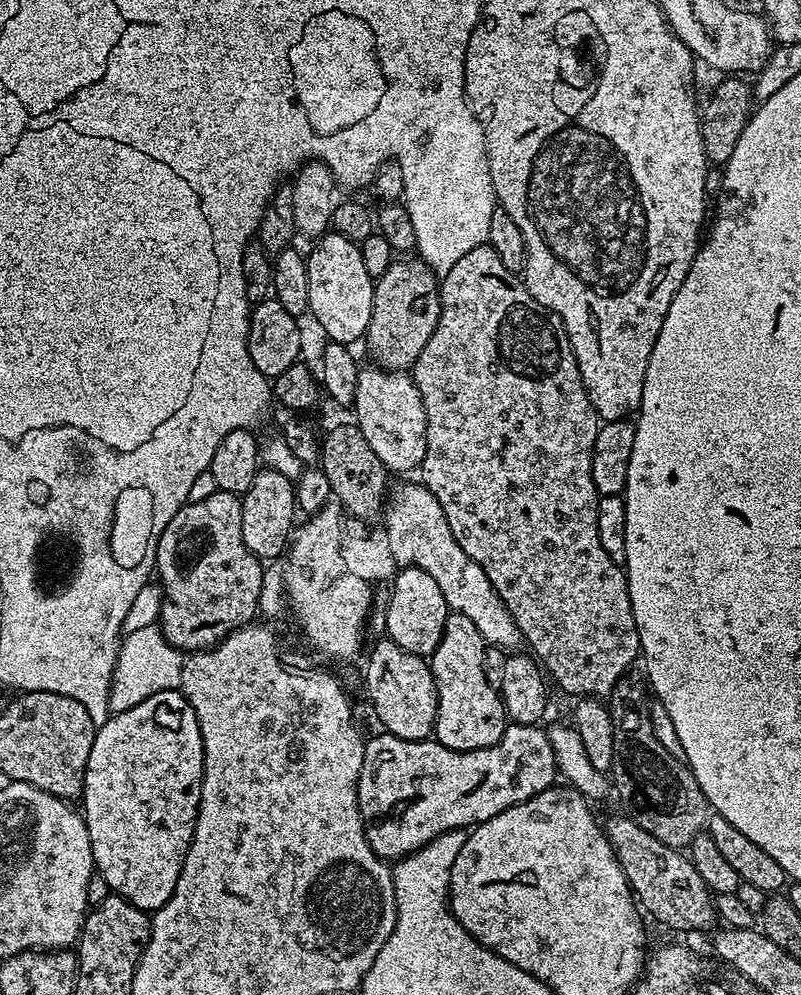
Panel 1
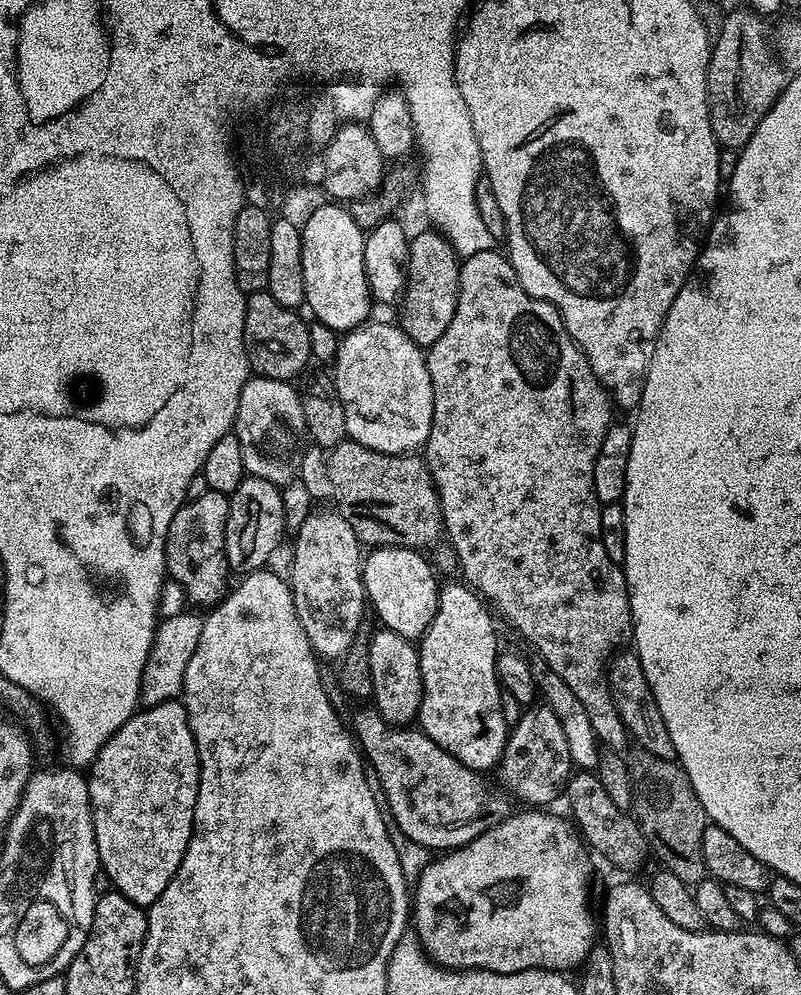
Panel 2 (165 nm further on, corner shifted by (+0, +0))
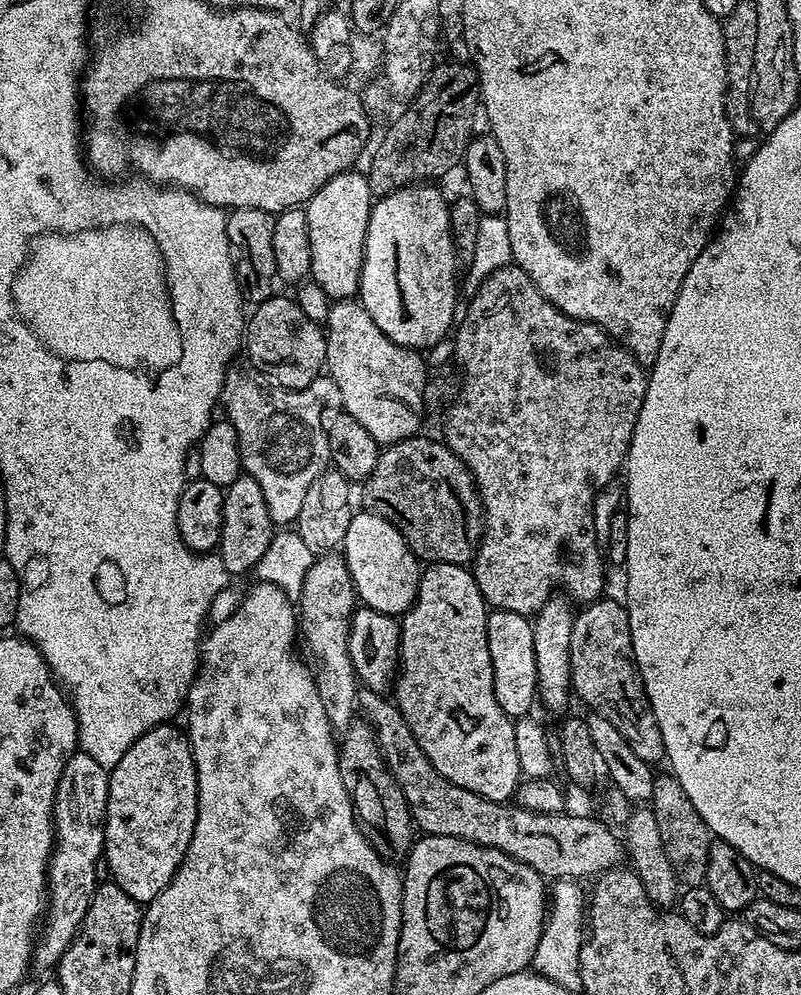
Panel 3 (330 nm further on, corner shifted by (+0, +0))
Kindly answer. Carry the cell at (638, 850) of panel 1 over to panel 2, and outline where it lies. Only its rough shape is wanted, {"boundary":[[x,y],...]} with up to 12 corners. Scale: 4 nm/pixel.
{"boundary":[[573,771],[566,801],[583,843],[632,872],[648,841],[595,771]]}

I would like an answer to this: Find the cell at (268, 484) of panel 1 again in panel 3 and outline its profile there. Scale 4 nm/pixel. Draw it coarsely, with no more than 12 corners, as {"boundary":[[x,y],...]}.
{"boundary":[[255,478],[223,489],[218,555],[230,574],[255,569],[274,523]]}

